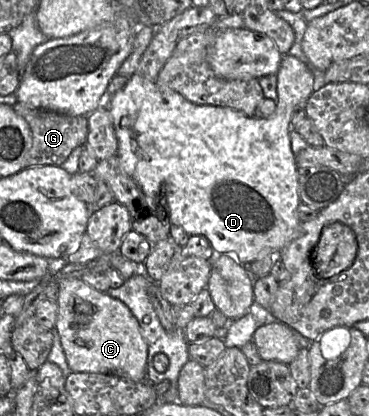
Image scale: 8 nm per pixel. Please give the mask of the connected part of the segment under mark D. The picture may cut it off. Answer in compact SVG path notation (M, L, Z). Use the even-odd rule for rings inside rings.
M289 53L282 56L279 69L275 74L277 77L277 102L275 112L268 118L258 119L231 109L229 107L214 105L194 104L182 95L167 87L161 87L156 82L150 81L141 75L134 73L126 85L117 91L110 99L107 106L113 122L115 135L118 141L116 155L124 172L132 178L143 192L146 206L150 211L156 211L157 203L164 207L168 214L171 225L180 226L189 236L202 235L206 237L214 252L227 254L235 257L242 265L249 266L257 259L263 258L272 252L281 252L292 240L300 235L301 222L297 216L297 208L301 204L298 195L298 175L295 155L291 149L290 142L290 119L294 108L304 104L313 93L314 77L310 67Z

